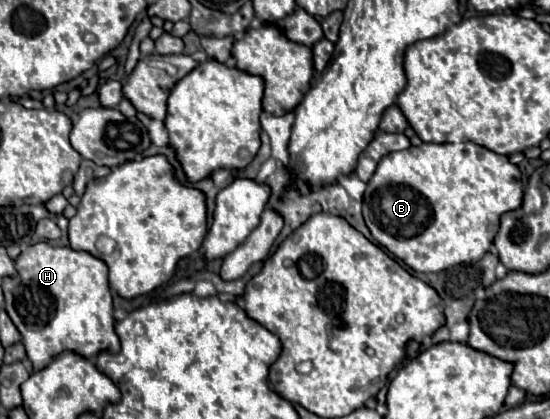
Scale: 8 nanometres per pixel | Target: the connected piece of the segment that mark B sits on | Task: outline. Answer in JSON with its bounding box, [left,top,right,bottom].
[364,142,522,272]

